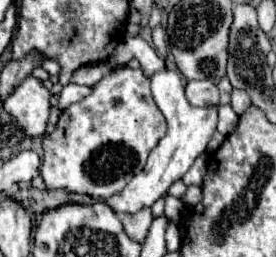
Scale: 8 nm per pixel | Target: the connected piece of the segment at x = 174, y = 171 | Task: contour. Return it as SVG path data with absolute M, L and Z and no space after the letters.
M171 69L159 71L151 77L151 91L157 107L167 119L167 133L159 141L159 145L151 151L147 165L139 175L131 179L131 183L111 199L105 199L105 203L115 211L115 213L135 213L143 207L151 207L167 189L171 187L173 181L181 179L187 169L193 165L193 161L207 149L207 143L211 135L215 133L217 125L217 107L193 107L187 99L185 93L179 91L179 75Z

